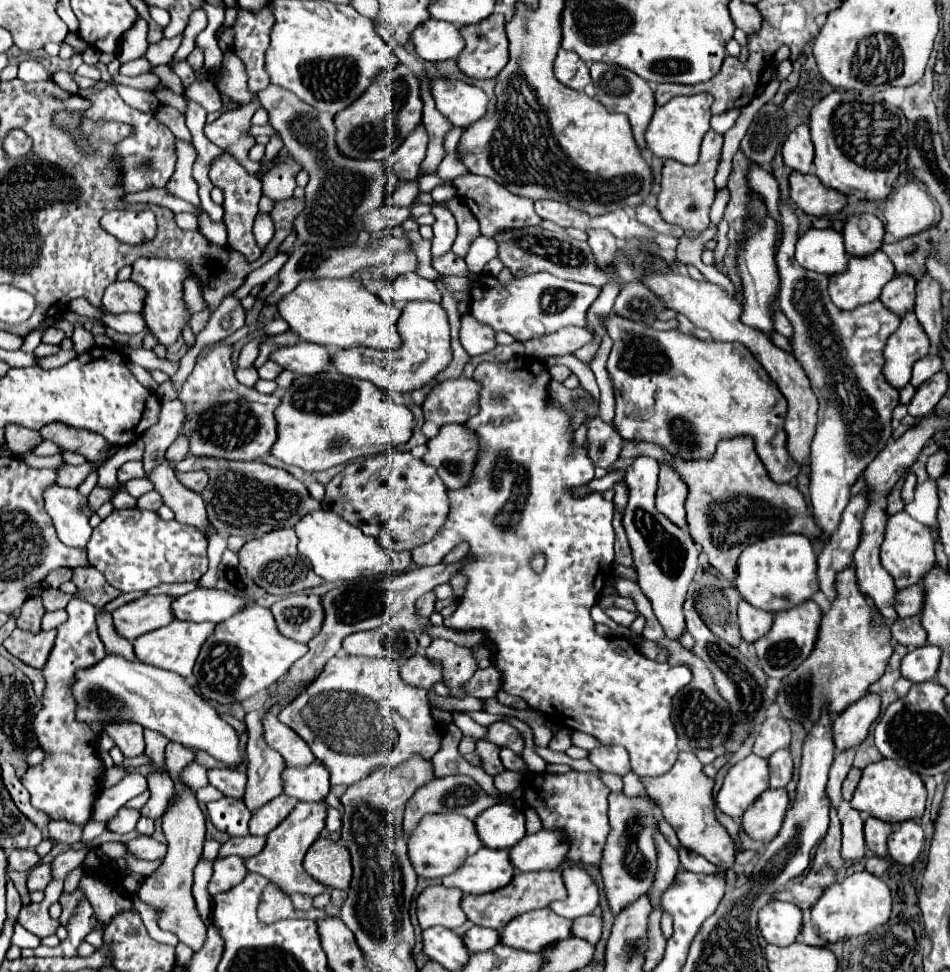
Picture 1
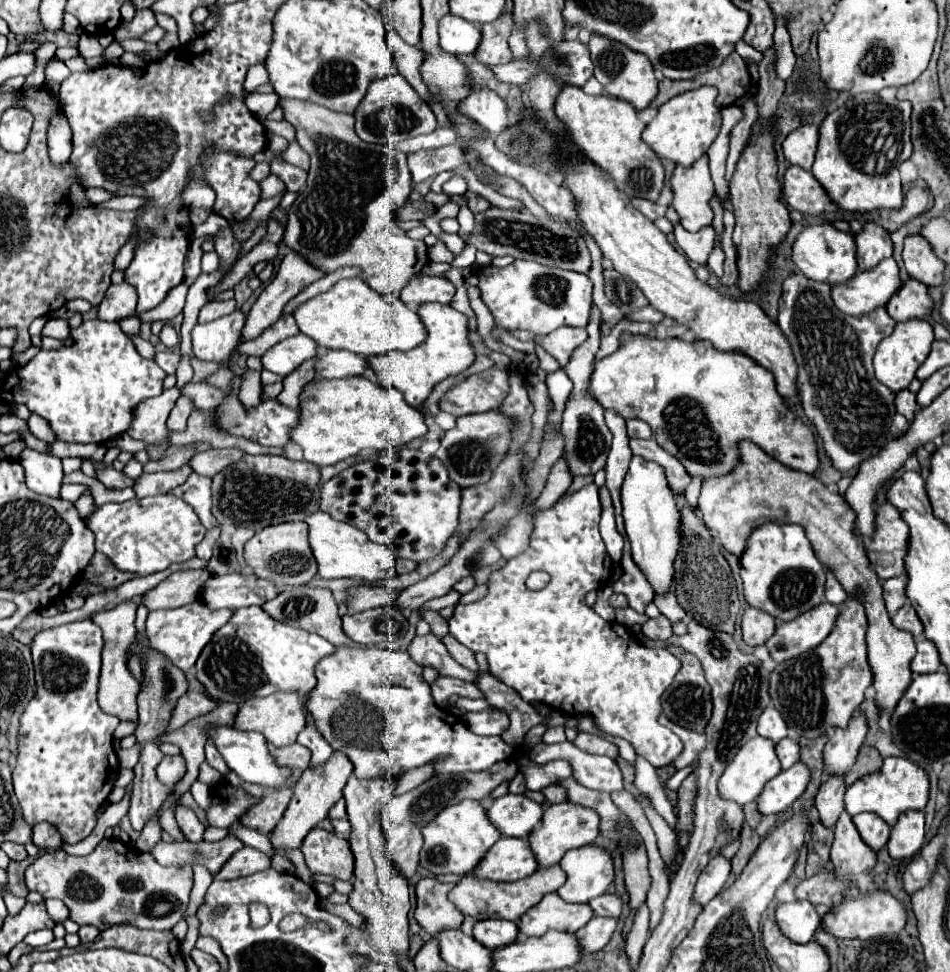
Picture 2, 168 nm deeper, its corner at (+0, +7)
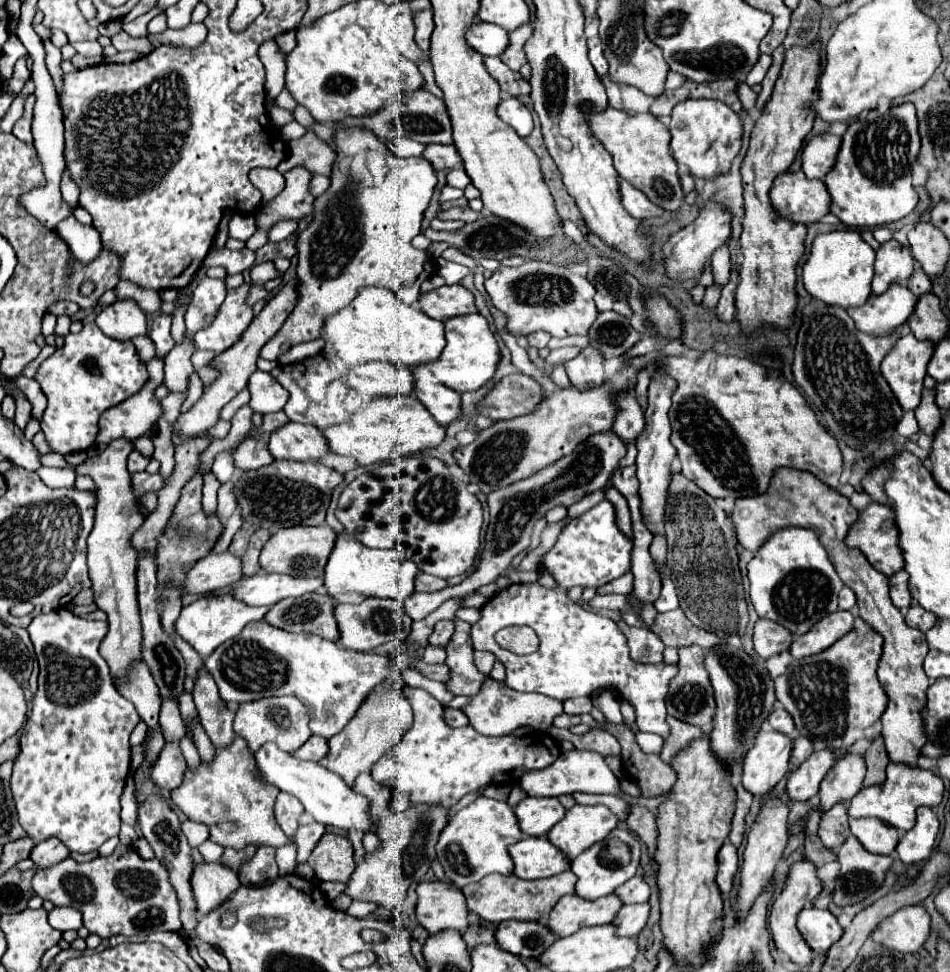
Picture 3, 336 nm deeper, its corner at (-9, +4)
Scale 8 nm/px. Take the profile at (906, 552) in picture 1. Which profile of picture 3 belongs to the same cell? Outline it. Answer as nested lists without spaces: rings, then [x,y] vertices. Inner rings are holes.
[[[871,503],[867,509],[859,513],[859,523],[849,529],[847,545],[853,545],[865,553],[869,563],[879,569],[883,575],[891,577],[905,569],[905,561],[899,549],[899,529],[895,523],[895,511],[891,507],[885,507],[881,503]]]

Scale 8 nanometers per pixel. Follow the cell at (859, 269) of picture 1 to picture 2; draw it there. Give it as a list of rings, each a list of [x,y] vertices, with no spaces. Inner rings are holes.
[[[886,258],[874,270],[858,272],[846,284],[832,286],[832,300],[840,312],[848,316],[864,316],[886,306],[900,286],[902,282],[894,258]]]

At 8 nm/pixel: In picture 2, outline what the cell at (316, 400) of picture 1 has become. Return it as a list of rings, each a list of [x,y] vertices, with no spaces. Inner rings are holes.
[[[364,376],[344,380],[318,380],[306,384],[300,396],[300,424],[290,432],[292,442],[304,450],[304,460],[316,466],[338,464],[362,448],[390,450],[428,432],[420,410],[412,408],[396,388],[382,388]]]

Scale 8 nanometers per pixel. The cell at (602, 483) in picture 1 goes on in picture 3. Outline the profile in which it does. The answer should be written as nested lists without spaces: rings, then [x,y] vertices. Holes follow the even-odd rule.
[[[781,467],[773,473],[769,489],[763,495],[735,499],[731,519],[737,531],[737,541],[749,551],[757,551],[759,545],[781,527],[795,525],[795,527],[805,527],[817,533],[819,541],[829,553],[829,561],[835,565],[837,575],[849,589],[855,591],[861,619],[885,639],[877,675],[889,699],[881,715],[883,739],[885,739],[889,757],[891,761],[905,761],[909,765],[917,765],[919,747],[925,743],[925,733],[921,725],[921,709],[925,707],[925,691],[929,687],[929,679],[923,671],[923,659],[929,647],[927,647],[925,635],[917,629],[907,627],[899,609],[891,603],[889,579],[883,573],[879,573],[859,549],[849,547],[845,543],[849,529],[859,519],[859,511],[849,503],[847,497],[827,487],[813,473]]]

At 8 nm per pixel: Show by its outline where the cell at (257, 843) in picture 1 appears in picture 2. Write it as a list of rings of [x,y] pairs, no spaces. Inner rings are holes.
[[[226,836],[220,842],[158,842],[152,850],[152,856],[162,866],[194,866],[200,864],[208,868],[214,876],[226,864],[226,860],[238,852],[244,844],[234,838]]]

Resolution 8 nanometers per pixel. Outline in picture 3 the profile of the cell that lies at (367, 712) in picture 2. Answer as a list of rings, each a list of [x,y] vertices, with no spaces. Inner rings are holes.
[[[403,687],[403,693],[413,709],[413,725],[403,741],[393,745],[381,761],[375,763],[371,775],[377,783],[409,793],[411,803],[429,803],[453,807],[463,795],[491,783],[515,783],[529,769],[549,767],[559,755],[559,745],[547,733],[541,737],[505,735],[485,737],[471,725],[453,729],[443,717],[441,703],[421,687]]]

